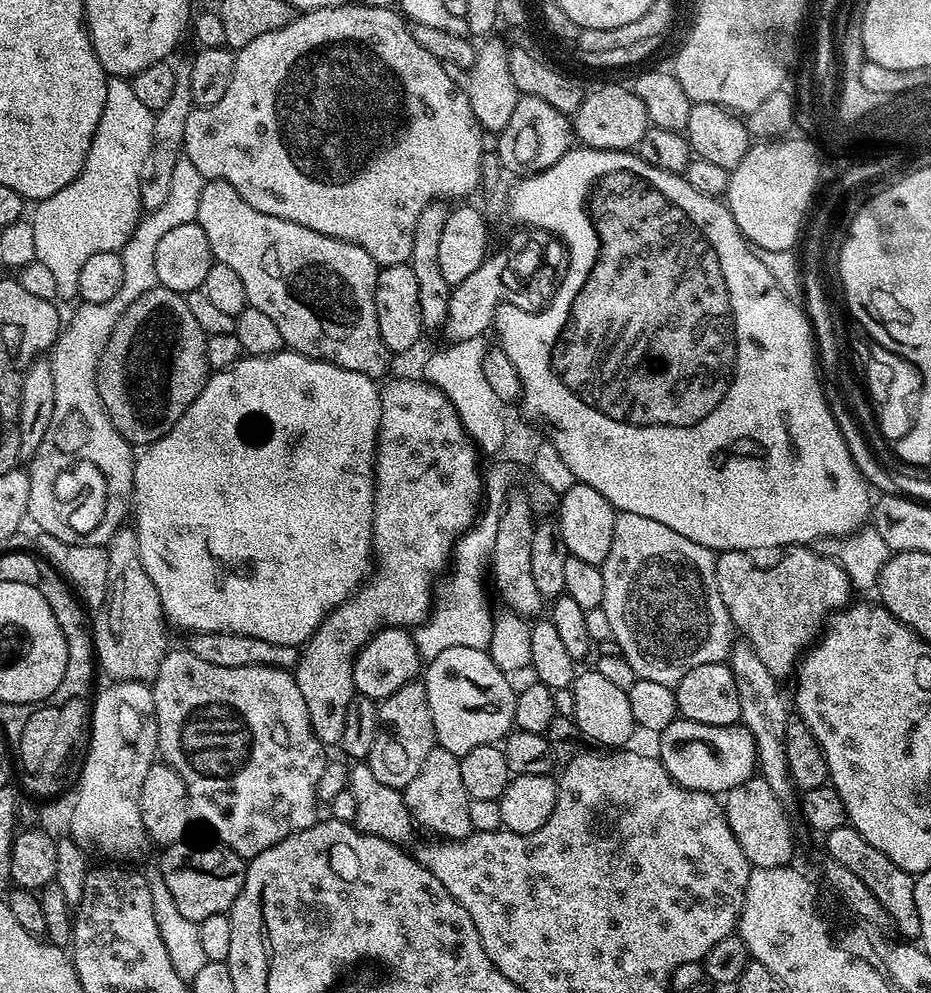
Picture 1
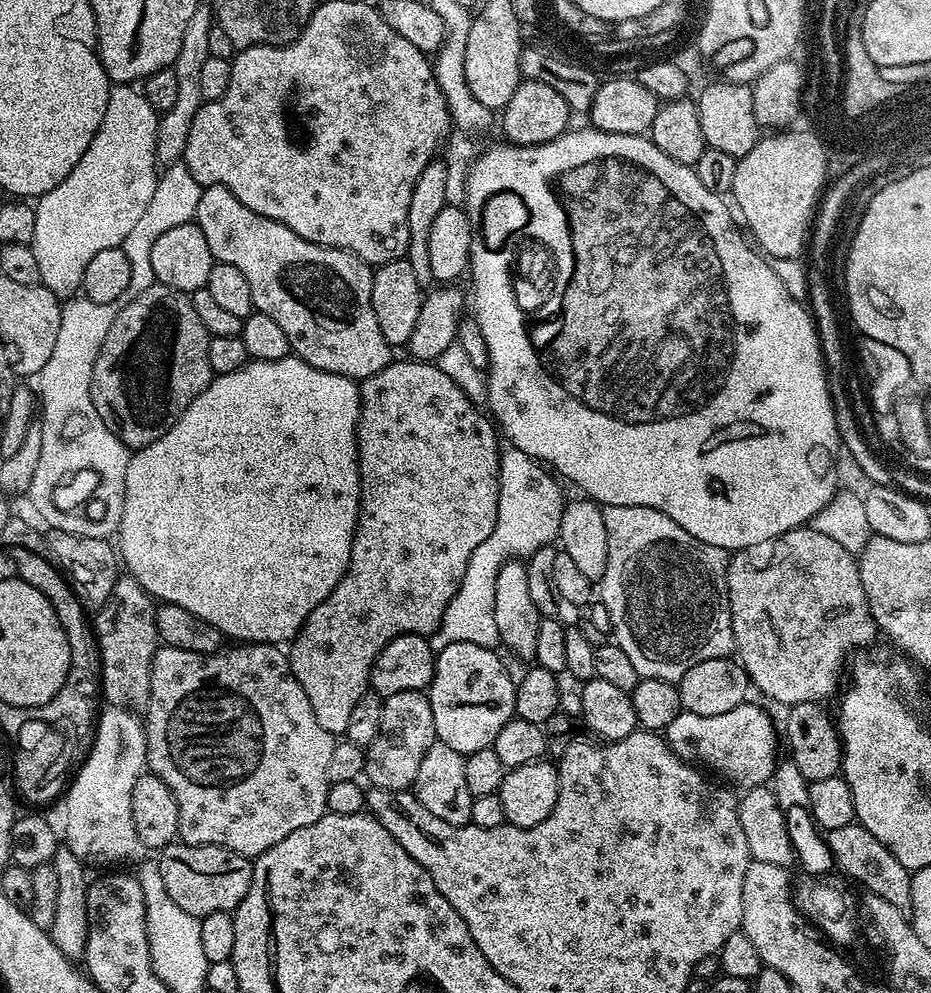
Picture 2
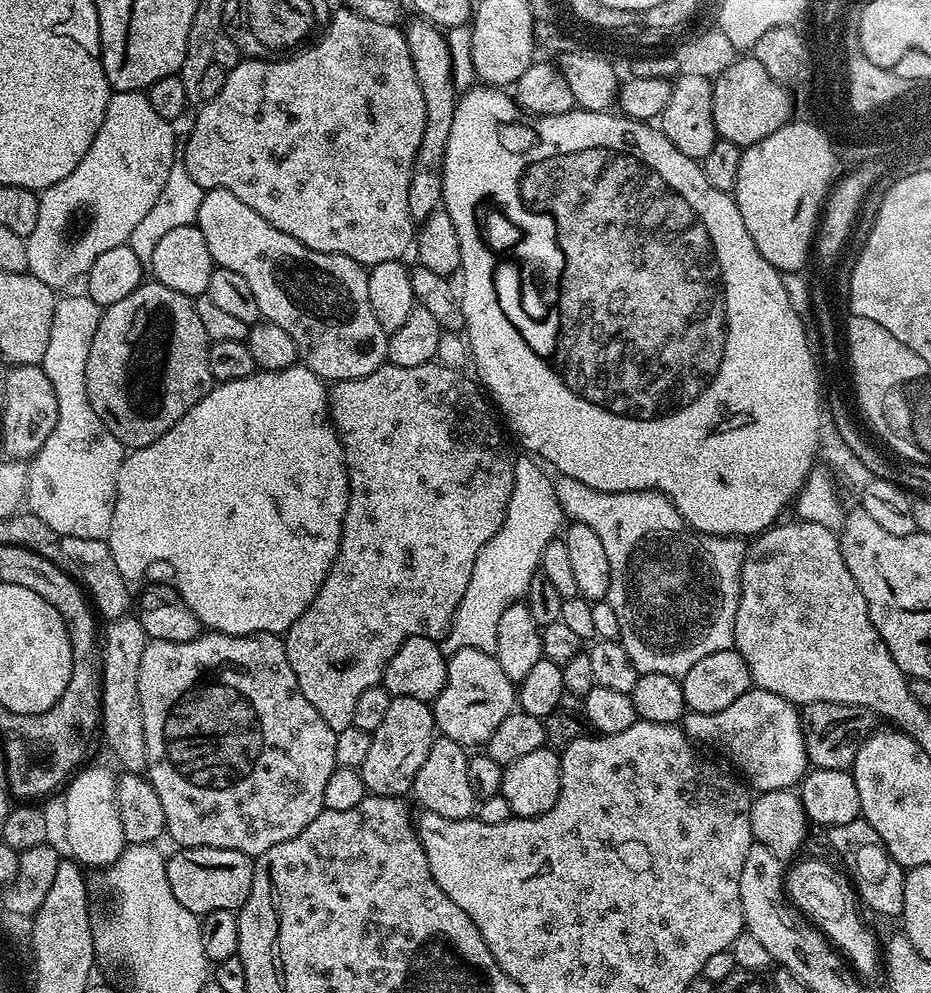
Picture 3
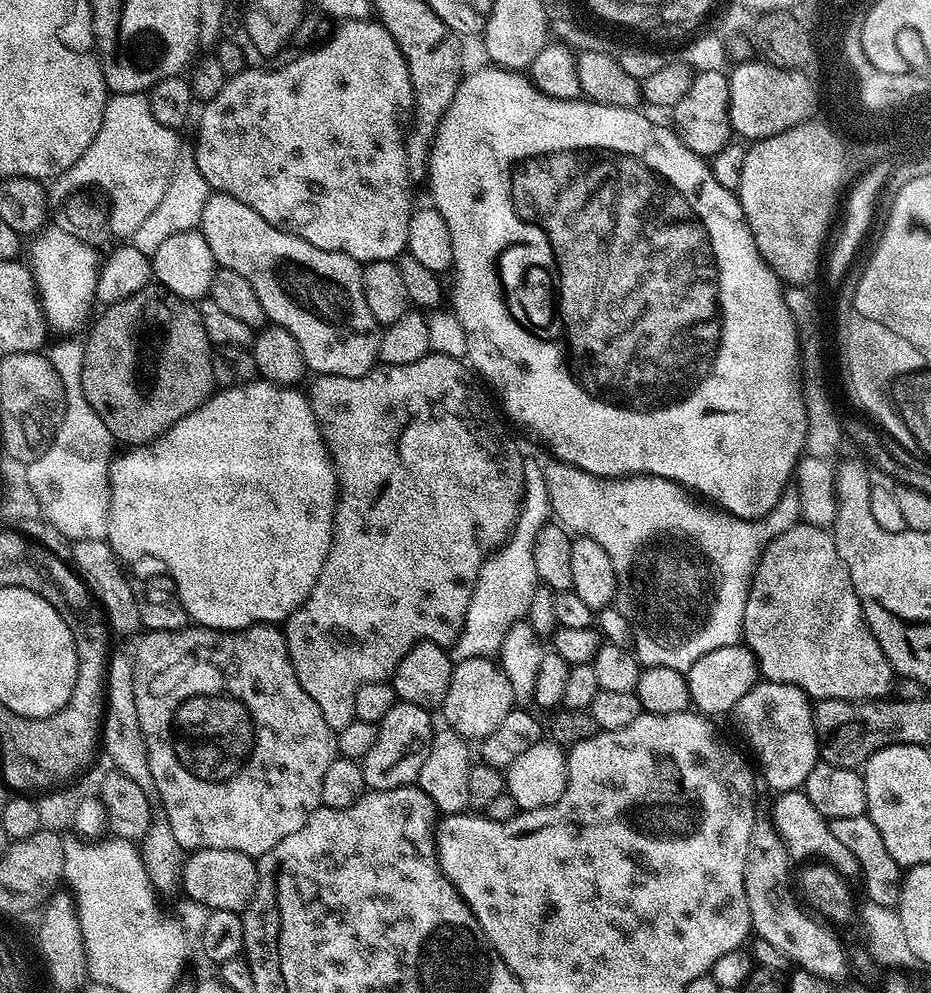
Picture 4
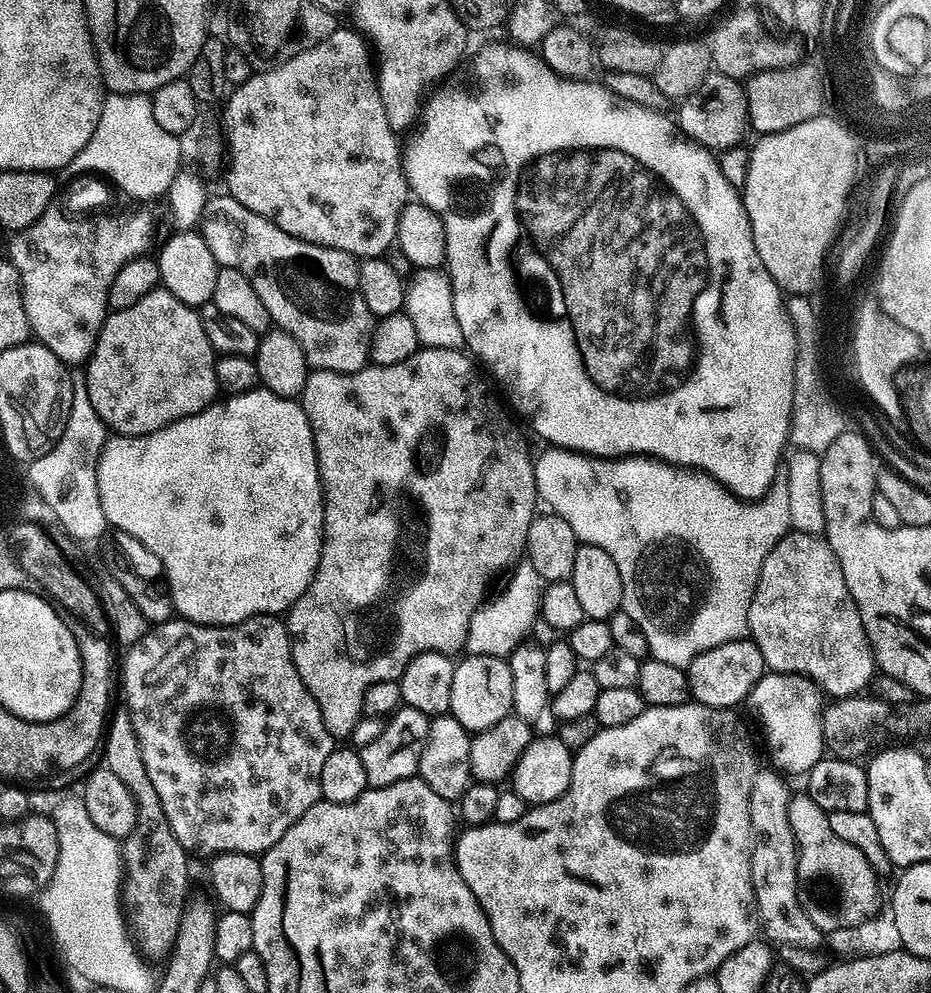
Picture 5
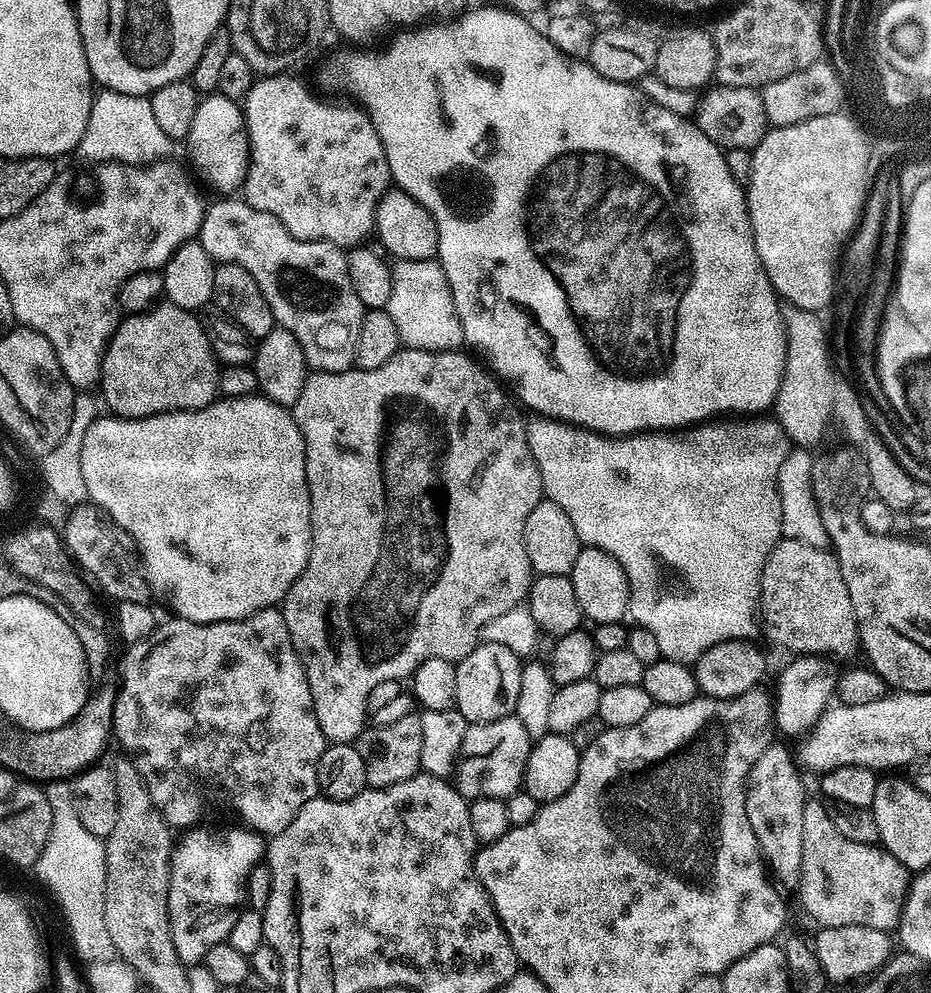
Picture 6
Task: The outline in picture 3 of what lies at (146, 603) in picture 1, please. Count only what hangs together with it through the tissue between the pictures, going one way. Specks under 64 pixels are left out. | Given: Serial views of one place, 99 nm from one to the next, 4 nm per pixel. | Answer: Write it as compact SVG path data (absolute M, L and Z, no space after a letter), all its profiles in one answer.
M135 615L123 616L121 620L111 621L108 629L102 632L102 651L104 653L104 689L101 694L100 719L102 734L108 739L110 747L116 751L121 760L123 771L143 773L148 767L146 758L146 734L142 730L142 706L138 702L138 666L142 662L142 650L148 644L148 636L142 630L139 619Z

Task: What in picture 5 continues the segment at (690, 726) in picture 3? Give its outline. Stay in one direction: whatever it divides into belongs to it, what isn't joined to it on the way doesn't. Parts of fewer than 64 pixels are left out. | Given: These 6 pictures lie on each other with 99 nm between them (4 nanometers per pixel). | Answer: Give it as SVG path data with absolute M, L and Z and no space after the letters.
M765 671L764 677L754 686L750 697L751 704L761 726L764 727L768 752L777 764L773 765L781 773L806 774L819 760L825 759L822 718L826 700L822 690L810 677L800 676L796 672Z

